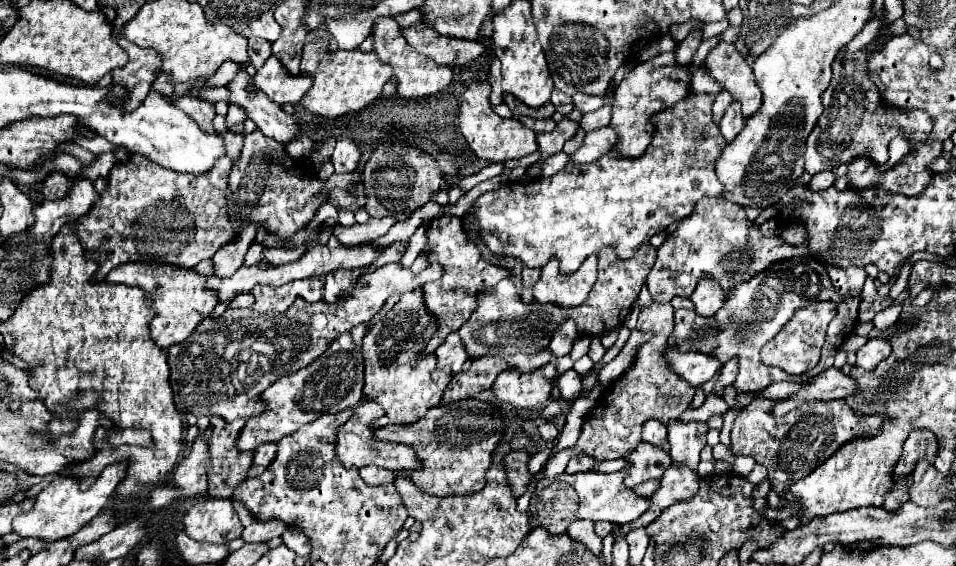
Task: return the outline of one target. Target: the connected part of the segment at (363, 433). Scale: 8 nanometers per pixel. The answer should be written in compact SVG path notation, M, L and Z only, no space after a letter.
M365 402L365 404L357 406L353 420L349 420L349 424L341 426L341 432L339 432L337 458L341 460L341 464L345 464L347 468L351 468L351 466L363 468L363 466L375 464L379 468L387 468L387 470L393 470L393 472L397 472L397 470L419 470L421 460L419 460L413 446L401 446L401 444L395 444L395 442L385 442L385 440L377 440L373 436L373 432L375 432L373 422L381 416L385 416L385 410L377 402Z

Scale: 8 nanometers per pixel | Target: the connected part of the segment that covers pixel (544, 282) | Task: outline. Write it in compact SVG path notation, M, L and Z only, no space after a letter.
M589 256L573 274L555 274L555 266L557 260L549 260L541 268L541 278L533 286L533 296L537 302L555 302L563 308L583 304L597 280L597 256Z

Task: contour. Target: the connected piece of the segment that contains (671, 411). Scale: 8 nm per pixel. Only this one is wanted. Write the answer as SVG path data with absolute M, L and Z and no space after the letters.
M651 304L649 308L643 308L637 320L637 328L643 332L653 332L653 338L639 350L635 362L629 366L629 370L617 378L607 390L605 396L601 398L601 404L595 406L583 428L577 444L569 450L563 450L555 454L545 466L543 474L545 476L559 476L565 472L565 466L571 456L577 454L587 454L595 460L617 460L617 458L627 458L637 444L641 442L641 426L647 420L659 420L667 424L671 418L679 418L689 404L693 402L695 396L695 386L677 376L665 358L661 356L661 348L665 346L665 340L669 332L673 332L673 306L671 304Z

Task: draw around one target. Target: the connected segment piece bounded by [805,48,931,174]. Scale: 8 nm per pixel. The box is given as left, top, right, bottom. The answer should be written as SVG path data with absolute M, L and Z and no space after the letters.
M867 48L853 54L837 54L833 62L833 78L829 88L823 92L823 114L805 142L805 172L817 174L833 170L839 164L847 164L857 156L869 156L873 162L887 164L887 146L893 136L909 134L917 142L925 142L931 132L931 120L923 110L903 110L883 102L877 86L873 84L867 62L873 56Z

